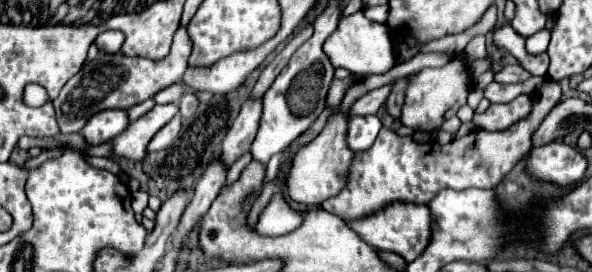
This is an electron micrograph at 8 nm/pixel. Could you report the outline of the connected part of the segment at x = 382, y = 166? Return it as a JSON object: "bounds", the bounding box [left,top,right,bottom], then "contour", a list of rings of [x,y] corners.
{"bounds":[321,84,561,220],"contour":[[[543,84],[541,90],[535,94],[533,98],[533,108],[531,112],[521,118],[517,124],[513,124],[507,130],[497,130],[497,132],[489,132],[483,128],[475,128],[471,130],[467,136],[463,138],[455,138],[449,144],[441,146],[437,142],[415,142],[409,136],[397,136],[393,130],[383,128],[373,144],[373,148],[369,148],[369,152],[363,152],[361,156],[355,154],[353,166],[351,166],[351,178],[349,184],[333,198],[325,200],[325,204],[321,204],[321,208],[345,218],[345,220],[361,220],[371,216],[373,212],[379,212],[381,208],[397,202],[413,202],[413,204],[429,204],[439,190],[451,188],[451,190],[467,190],[467,188],[495,188],[507,172],[513,170],[513,166],[523,160],[527,156],[527,152],[533,148],[533,132],[539,128],[539,124],[545,120],[545,116],[549,114],[549,110],[559,104],[561,100],[561,90],[553,84]]]}

